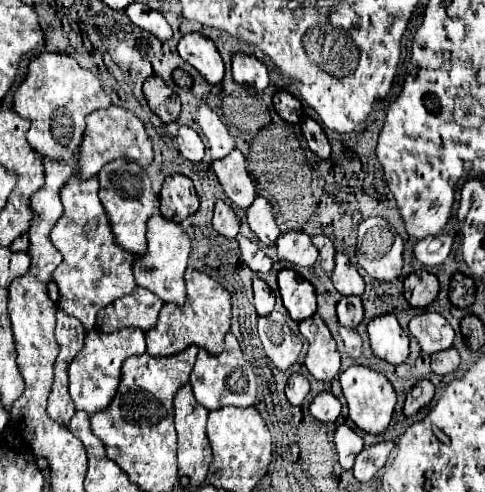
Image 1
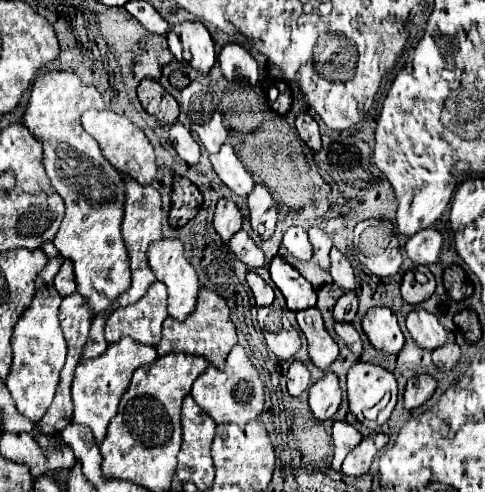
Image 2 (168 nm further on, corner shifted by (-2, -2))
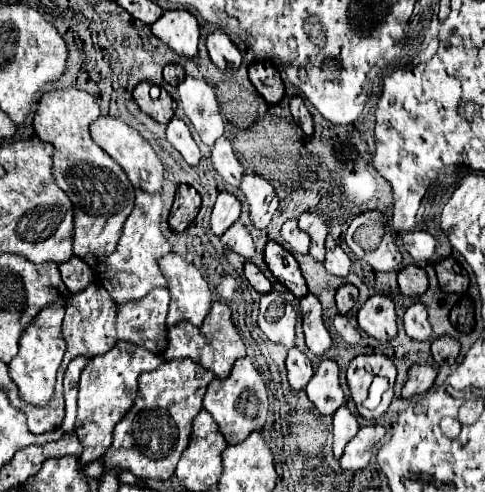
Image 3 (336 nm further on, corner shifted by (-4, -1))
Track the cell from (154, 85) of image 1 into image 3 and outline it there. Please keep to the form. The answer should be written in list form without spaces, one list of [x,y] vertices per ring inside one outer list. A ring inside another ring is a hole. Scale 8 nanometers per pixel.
[[[147,81],[139,83],[133,89],[133,101],[137,103],[137,107],[143,113],[147,113],[157,123],[169,123],[173,119],[173,115],[175,115],[175,107],[177,107],[173,97],[165,89],[161,89],[161,97],[151,99],[149,97],[149,87],[151,87],[151,83],[147,83]]]

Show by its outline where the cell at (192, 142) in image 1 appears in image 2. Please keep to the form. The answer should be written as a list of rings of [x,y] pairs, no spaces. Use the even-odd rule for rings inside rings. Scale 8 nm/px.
[[[175,122],[169,130],[169,138],[177,150],[177,154],[189,162],[189,164],[197,164],[199,162],[199,156],[201,156],[201,146],[199,142],[193,138],[193,134],[181,124],[181,122]]]

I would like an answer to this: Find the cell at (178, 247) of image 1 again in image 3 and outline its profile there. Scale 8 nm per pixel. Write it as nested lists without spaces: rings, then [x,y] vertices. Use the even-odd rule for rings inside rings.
[[[177,253],[161,257],[159,267],[169,281],[171,293],[167,327],[177,325],[179,321],[189,321],[199,327],[213,303],[213,295],[201,271],[181,259]]]

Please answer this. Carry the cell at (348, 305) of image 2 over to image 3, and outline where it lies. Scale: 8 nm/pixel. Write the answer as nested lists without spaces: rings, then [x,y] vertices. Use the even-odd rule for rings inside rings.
[[[345,283],[345,285],[341,285],[339,289],[337,289],[337,295],[335,295],[335,303],[337,303],[337,309],[339,309],[339,313],[347,313],[351,307],[353,307],[353,303],[357,301],[357,287],[353,287],[351,283]]]

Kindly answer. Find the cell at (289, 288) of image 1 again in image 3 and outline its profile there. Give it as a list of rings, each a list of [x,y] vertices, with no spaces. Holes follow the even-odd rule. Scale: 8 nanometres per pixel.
[[[269,241],[265,245],[265,263],[275,275],[275,279],[279,279],[295,297],[303,297],[307,293],[307,285],[305,279],[301,279],[301,271],[297,267],[295,257],[279,243]]]

